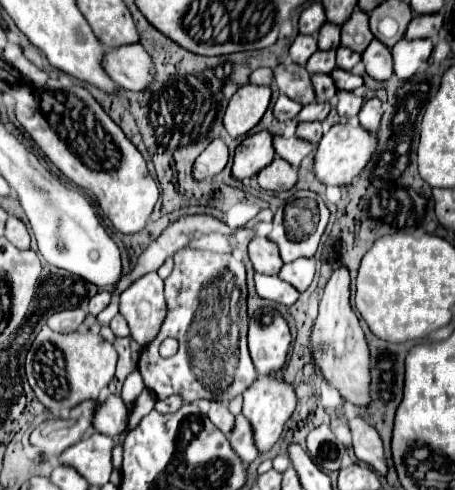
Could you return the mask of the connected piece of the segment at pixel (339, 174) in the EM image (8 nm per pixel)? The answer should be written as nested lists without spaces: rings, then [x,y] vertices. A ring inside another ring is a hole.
[[[333,125],[323,139],[319,141],[319,147],[313,153],[313,173],[315,177],[325,185],[349,185],[351,179],[361,173],[361,169],[367,165],[375,151],[375,137],[371,137],[361,125]]]

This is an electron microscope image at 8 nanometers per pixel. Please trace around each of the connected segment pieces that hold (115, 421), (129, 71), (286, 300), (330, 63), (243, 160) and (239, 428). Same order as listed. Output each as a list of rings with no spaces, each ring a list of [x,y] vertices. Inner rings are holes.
[[[109,395],[95,411],[93,429],[103,435],[117,437],[125,427],[127,427],[127,409],[123,405],[123,399],[119,395]]]
[[[141,43],[113,47],[103,55],[103,71],[123,89],[143,91],[151,85],[151,57]]]
[[[255,273],[255,287],[261,297],[279,301],[283,305],[293,305],[299,297],[299,291],[295,291],[295,287],[291,287],[287,281],[279,279],[279,275],[271,277],[271,275]]]
[[[315,51],[311,59],[307,61],[307,71],[313,73],[325,73],[329,75],[335,69],[335,51]]]
[[[269,131],[247,135],[235,151],[233,177],[243,181],[247,177],[257,175],[263,167],[267,167],[273,161],[273,155],[275,155],[273,137]]]
[[[243,415],[235,417],[235,427],[231,429],[229,443],[231,443],[231,449],[235,451],[235,455],[239,455],[239,459],[243,459],[243,465],[249,465],[259,455],[253,445],[251,425]]]

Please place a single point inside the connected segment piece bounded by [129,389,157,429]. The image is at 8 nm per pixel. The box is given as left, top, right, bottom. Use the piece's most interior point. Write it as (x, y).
(145, 401)

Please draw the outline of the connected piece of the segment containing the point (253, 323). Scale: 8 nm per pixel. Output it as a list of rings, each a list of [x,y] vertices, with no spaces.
[[[259,307],[249,321],[249,353],[257,373],[277,373],[291,349],[291,331],[285,317],[273,307]]]

